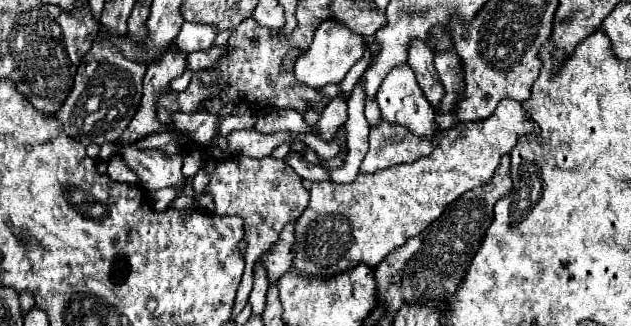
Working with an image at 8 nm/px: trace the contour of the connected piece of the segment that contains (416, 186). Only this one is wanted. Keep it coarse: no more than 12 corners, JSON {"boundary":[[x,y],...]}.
{"boundary":[[503,99],[429,157],[313,183],[303,277],[375,269],[535,127]]}

